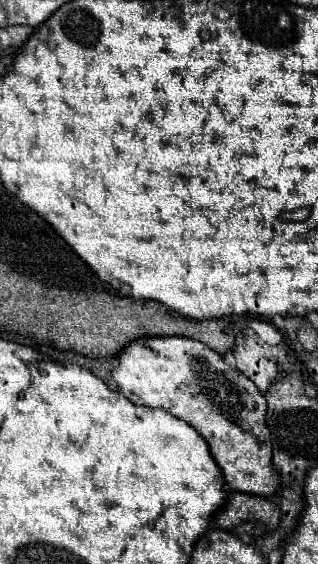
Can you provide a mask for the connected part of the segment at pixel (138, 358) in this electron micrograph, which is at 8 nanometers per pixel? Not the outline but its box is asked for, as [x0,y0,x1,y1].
[111,337,279,495]

